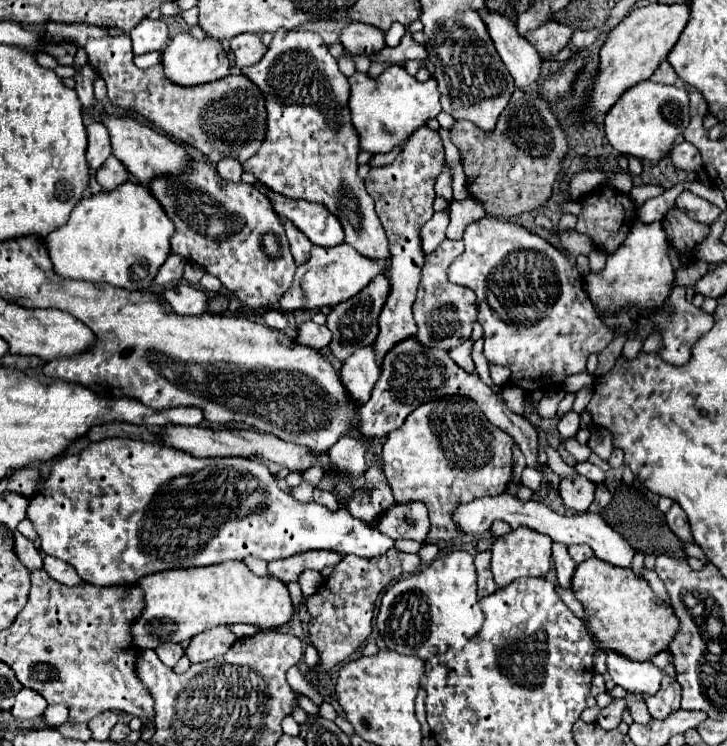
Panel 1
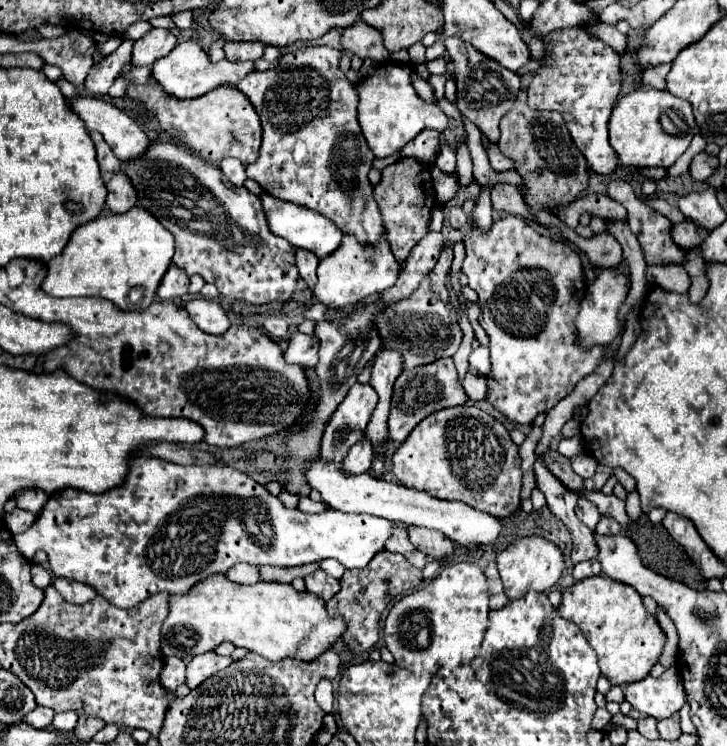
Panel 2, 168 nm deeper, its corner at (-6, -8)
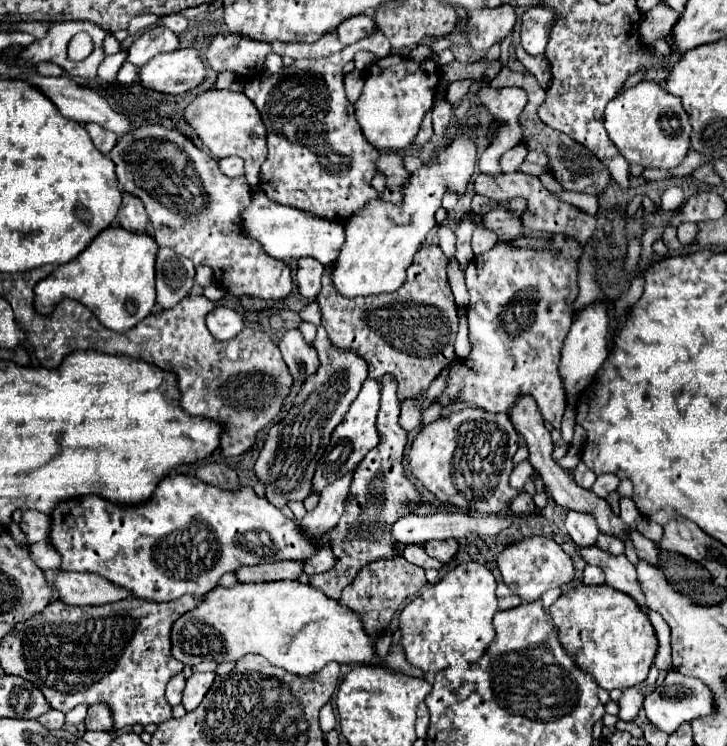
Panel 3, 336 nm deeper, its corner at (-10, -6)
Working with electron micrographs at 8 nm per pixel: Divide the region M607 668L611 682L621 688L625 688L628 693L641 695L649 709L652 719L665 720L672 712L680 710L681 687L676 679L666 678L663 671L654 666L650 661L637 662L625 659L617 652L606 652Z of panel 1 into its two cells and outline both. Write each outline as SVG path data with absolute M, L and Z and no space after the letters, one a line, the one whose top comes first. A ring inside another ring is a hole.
M606 652L607 668L611 682L628 693L636 695L655 695L663 687L665 675L650 661L637 662L625 659L617 652Z
M665 678L663 687L655 695L642 697L652 719L665 720L672 712L680 710L681 687L675 678Z

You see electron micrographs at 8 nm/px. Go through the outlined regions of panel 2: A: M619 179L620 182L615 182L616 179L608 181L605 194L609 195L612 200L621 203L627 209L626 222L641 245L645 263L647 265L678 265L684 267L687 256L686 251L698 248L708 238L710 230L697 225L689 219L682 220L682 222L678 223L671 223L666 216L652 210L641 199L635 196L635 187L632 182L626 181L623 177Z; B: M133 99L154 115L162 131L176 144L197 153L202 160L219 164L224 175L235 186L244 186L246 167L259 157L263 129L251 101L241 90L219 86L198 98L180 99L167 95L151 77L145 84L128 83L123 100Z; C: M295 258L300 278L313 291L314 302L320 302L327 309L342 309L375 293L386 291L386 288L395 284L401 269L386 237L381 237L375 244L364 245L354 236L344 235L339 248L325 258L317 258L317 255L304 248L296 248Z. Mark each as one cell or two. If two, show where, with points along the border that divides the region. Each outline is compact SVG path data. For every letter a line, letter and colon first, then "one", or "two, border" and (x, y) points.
A: two, border (672, 223), (670, 227), (671, 237), (685, 251)
B: two, border (218, 163), (224, 157), (232, 156), (246, 166)
C: two, border (320, 258), (315, 271), (317, 280), (312, 288)

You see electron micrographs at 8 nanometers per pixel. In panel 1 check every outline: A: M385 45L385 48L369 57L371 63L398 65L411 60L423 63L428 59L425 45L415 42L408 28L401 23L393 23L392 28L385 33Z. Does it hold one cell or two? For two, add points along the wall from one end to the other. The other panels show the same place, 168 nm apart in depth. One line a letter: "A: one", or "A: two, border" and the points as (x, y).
A: two, border (407, 32), (402, 36), (397, 45), (386, 47)

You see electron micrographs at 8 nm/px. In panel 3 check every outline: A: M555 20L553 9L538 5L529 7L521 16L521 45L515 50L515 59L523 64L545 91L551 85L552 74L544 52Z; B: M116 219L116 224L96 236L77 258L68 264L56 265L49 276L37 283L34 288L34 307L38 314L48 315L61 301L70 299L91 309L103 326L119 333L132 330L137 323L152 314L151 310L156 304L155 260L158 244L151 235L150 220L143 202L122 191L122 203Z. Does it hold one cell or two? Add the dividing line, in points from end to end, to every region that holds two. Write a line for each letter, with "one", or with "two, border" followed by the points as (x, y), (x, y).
A: two, border (519, 45), (531, 55), (543, 55)
B: two, border (116, 224), (134, 233), (150, 233)

